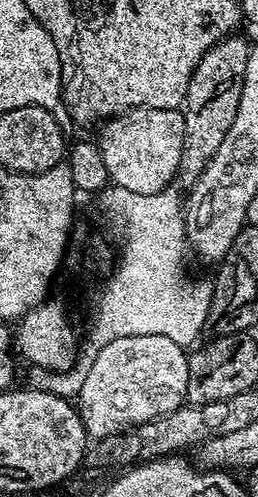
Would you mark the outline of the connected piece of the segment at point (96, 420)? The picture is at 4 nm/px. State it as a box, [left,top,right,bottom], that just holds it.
[80,334,192,440]

